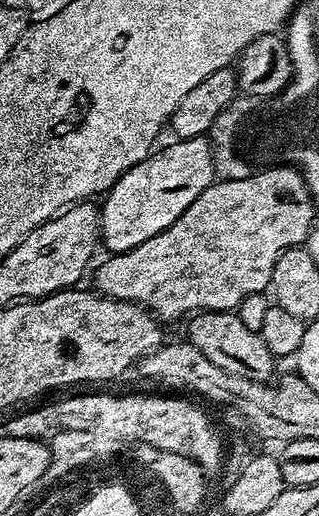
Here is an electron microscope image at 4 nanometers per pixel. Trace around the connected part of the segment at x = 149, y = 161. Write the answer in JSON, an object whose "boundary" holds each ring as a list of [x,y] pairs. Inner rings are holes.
{"boundary":[[[198,136],[192,140],[176,139],[174,143],[164,152],[152,151],[147,159],[142,160],[140,164],[135,164],[125,174],[121,174],[121,178],[117,178],[114,186],[102,197],[101,244],[102,247],[108,248],[106,250],[108,253],[133,250],[141,246],[141,242],[173,226],[173,222],[177,222],[177,218],[181,218],[181,214],[185,214],[187,207],[216,179],[212,146],[204,137]]]}

